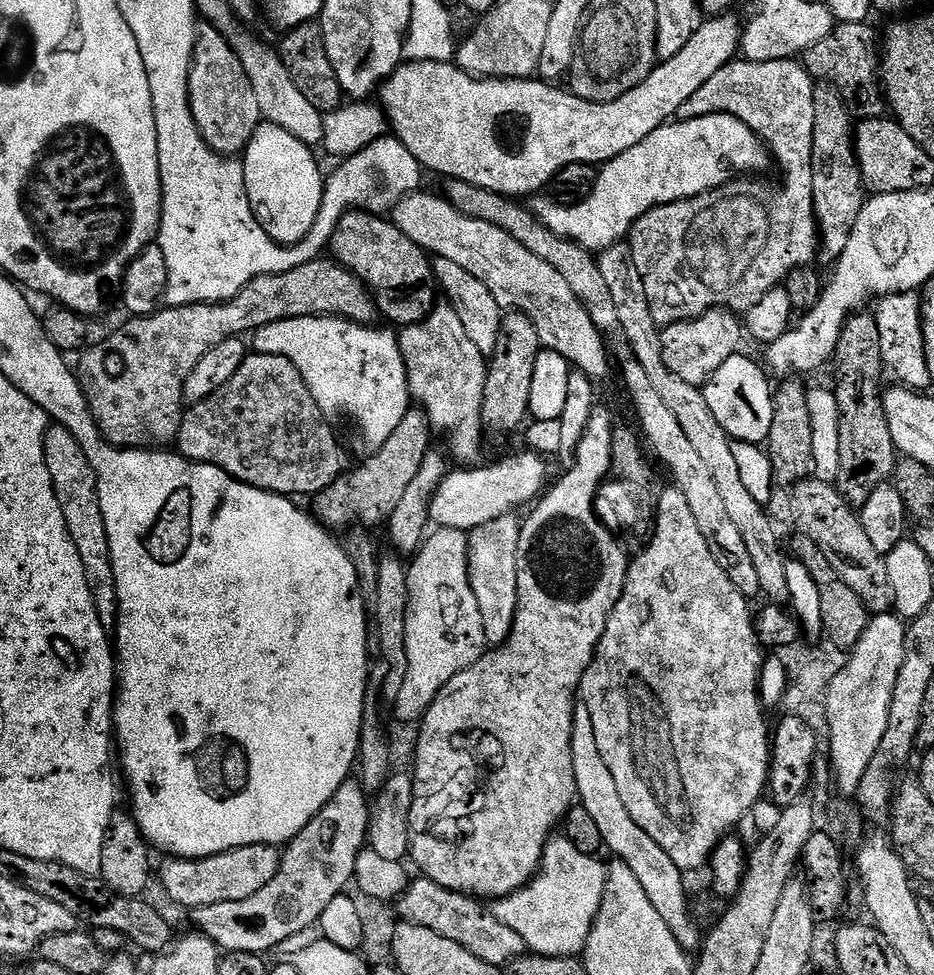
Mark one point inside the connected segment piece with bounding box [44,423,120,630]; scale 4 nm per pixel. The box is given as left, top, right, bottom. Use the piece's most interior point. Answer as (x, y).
(74, 481)

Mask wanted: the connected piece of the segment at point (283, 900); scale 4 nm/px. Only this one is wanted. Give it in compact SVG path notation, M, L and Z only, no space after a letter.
M349 782L339 788L330 802L319 814L301 830L293 840L288 841L282 852L280 869L271 882L266 882L258 894L242 898L242 902L218 902L214 906L191 909L190 916L196 923L195 931L214 941L216 947L225 953L255 952L268 954L286 942L298 930L313 927L319 921L326 906L334 902L345 891L347 884L353 883L356 874L356 859L365 847L368 838L368 817L370 800L359 783Z

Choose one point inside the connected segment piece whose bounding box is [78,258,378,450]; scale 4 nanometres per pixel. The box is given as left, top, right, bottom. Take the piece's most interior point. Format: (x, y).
(143, 408)

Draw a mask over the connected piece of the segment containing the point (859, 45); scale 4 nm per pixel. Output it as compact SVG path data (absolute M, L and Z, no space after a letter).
M868 22L837 23L832 33L821 44L815 44L802 56L804 68L813 81L827 82L845 101L854 105L857 121L879 120L886 112L886 97L882 87L882 56L878 51L878 36L876 40L876 32L870 25Z

